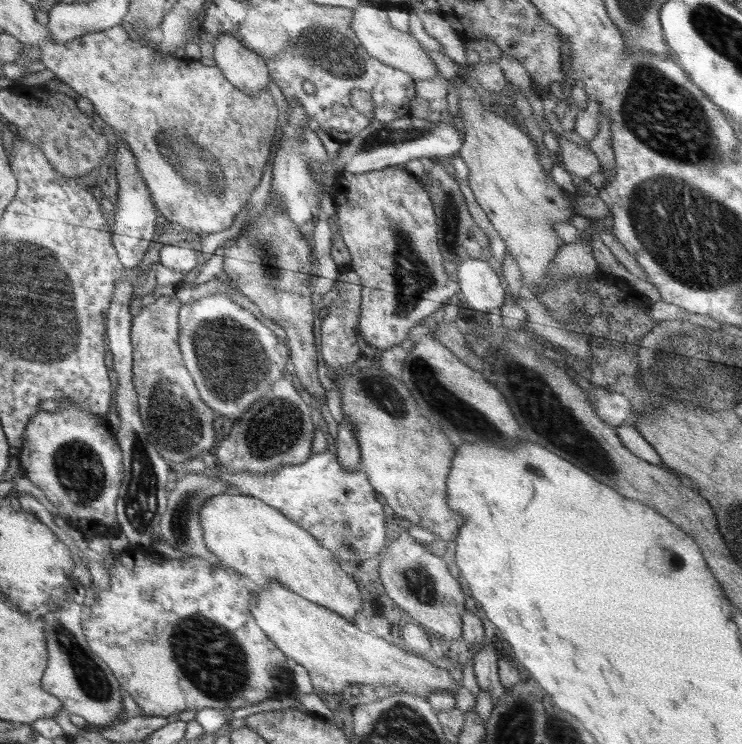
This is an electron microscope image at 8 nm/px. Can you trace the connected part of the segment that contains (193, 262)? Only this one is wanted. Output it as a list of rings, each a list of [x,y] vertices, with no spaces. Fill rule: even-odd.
[[[196,241],[181,242],[181,244],[164,245],[159,252],[159,260],[162,266],[188,272],[194,266],[200,266],[200,250]]]

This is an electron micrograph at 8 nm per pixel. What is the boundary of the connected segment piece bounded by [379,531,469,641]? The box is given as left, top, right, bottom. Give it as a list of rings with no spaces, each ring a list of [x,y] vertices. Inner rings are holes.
[[[407,531],[400,533],[388,547],[384,547],[379,556],[381,558],[379,577],[387,595],[397,606],[408,612],[420,626],[438,633],[442,641],[461,638],[462,615],[469,605],[468,595],[463,582],[446,562],[426,551],[424,545],[413,539]]]

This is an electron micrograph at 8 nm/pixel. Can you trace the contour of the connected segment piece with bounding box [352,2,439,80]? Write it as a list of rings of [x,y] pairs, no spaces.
[[[362,3],[354,9],[352,17],[352,31],[356,33],[356,39],[361,42],[365,51],[384,64],[407,72],[412,78],[418,80],[430,80],[439,73],[432,59],[420,47],[420,43],[411,34],[400,32],[390,24],[387,11],[369,4]]]

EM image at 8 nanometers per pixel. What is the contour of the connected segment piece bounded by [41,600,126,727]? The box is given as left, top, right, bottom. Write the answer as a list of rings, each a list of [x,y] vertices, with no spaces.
[[[73,600],[66,608],[48,611],[43,616],[44,634],[50,658],[41,686],[62,701],[63,710],[82,716],[91,726],[112,726],[116,722],[122,722],[119,714],[126,712],[122,704],[123,691],[111,668],[89,649],[82,630],[83,619],[81,606]]]

